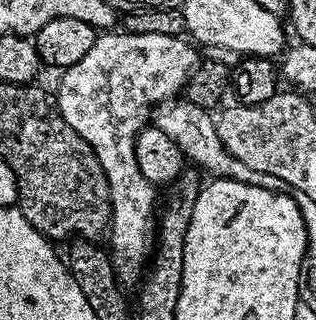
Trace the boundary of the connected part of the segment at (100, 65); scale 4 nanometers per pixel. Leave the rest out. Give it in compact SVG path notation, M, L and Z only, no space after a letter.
M108 30L97 35L94 46L90 46L90 51L83 56L82 62L63 69L61 76L64 77L61 78L60 85L54 88L56 105L62 118L66 118L66 122L70 122L70 127L78 130L78 134L91 146L104 171L110 205L107 247L110 249L112 264L116 268L116 277L124 286L129 286L128 284L136 286L141 283L157 241L157 189L149 180L142 178L142 170L138 170L136 136L146 126L147 120L144 119L148 116L148 107L151 104L163 105L185 91L188 76L196 69L198 63L195 50L197 51L187 39L179 36Z

